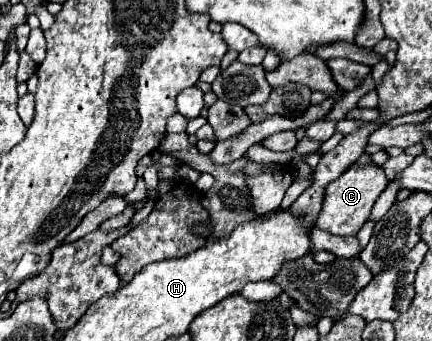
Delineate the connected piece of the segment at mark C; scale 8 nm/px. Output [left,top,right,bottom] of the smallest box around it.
[317,163,387,237]

